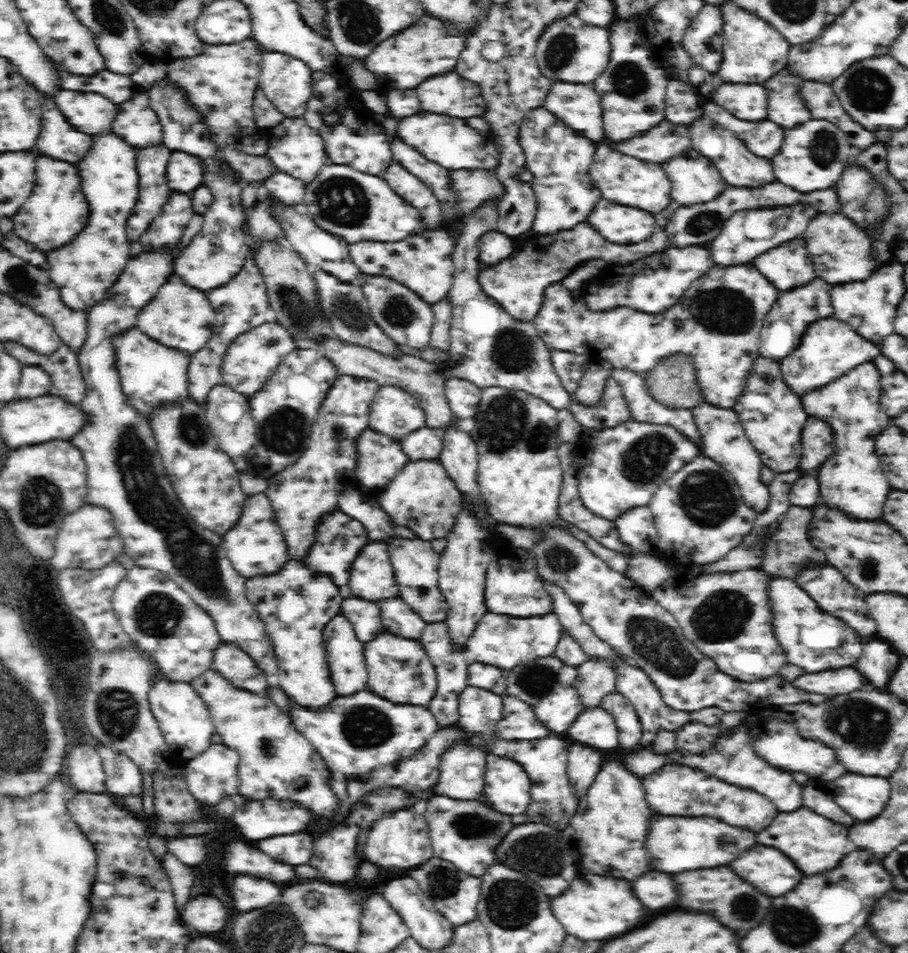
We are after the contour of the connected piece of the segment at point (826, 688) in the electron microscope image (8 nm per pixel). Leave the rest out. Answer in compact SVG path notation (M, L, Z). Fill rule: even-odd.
M842 668L826 674L802 674L792 680L792 686L810 694L828 694L828 696L842 696L862 688L862 678L854 668Z

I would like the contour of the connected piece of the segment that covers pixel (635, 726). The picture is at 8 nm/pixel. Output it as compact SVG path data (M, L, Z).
M614 690L600 699L600 707L608 710L618 725L620 732L618 750L628 751L628 748L634 748L632 744L638 744L642 738L642 727L630 701L622 693Z

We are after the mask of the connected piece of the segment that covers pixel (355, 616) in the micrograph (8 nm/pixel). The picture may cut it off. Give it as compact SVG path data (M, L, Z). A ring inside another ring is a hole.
M350 598L342 604L342 612L354 624L360 642L372 642L384 632L384 624L380 620L380 608L372 602Z

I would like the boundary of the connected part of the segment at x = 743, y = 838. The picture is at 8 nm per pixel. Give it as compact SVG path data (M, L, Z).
M654 816L654 834L650 836L650 854L662 872L686 872L698 868L726 866L758 844L758 834L730 826L718 818L658 818Z

